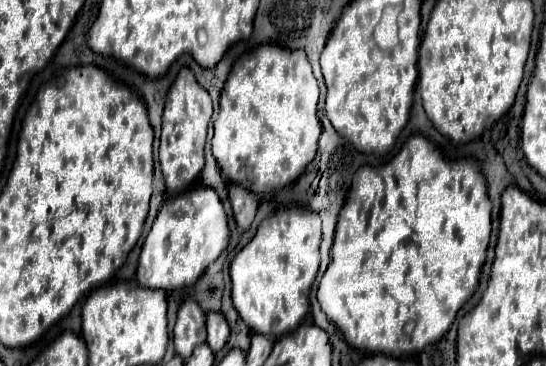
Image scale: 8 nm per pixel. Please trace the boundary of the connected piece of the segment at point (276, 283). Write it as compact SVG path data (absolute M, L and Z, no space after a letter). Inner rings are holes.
M291 207L267 217L255 237L231 263L233 305L253 333L279 339L295 331L309 313L309 293L319 269L321 219L313 211Z

